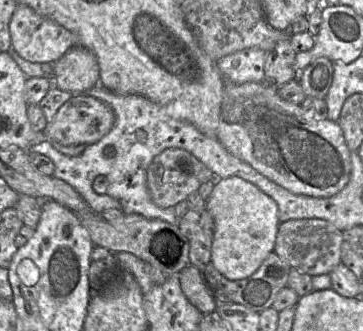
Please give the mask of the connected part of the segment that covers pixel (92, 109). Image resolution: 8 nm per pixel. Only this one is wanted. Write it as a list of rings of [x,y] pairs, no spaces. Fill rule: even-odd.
[[[85,93],[74,94],[58,109],[42,132],[45,139],[65,146],[92,144],[111,130],[114,121],[114,112],[107,103]]]

